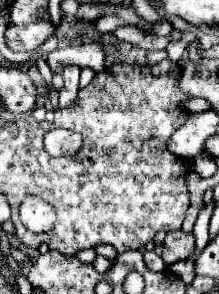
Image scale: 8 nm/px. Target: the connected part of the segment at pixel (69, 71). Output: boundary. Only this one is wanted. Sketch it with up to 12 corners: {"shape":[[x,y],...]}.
{"shape":[[79,67],[63,69],[59,109],[68,107],[79,93]]}

